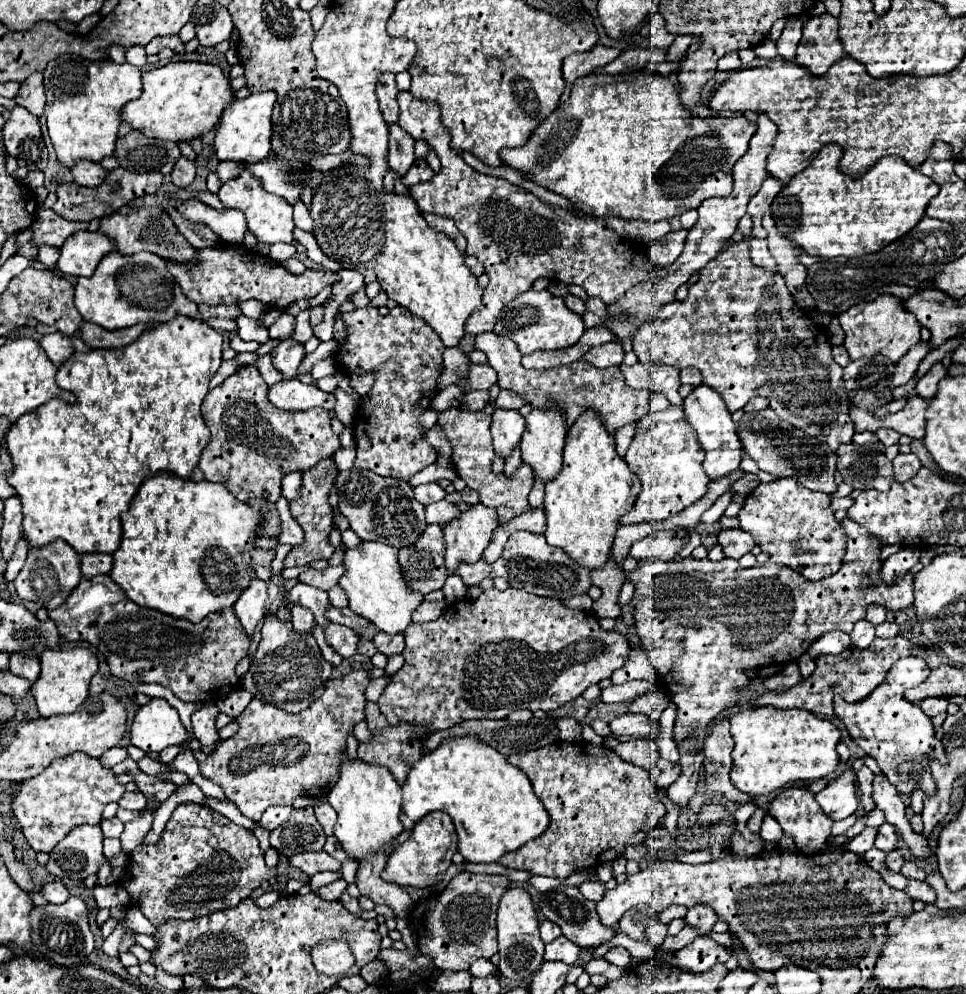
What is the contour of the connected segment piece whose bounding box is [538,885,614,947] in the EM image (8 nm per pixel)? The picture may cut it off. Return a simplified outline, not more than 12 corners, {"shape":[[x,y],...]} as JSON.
{"shape":[[574,885],[542,893],[538,909],[578,947],[614,937]]}

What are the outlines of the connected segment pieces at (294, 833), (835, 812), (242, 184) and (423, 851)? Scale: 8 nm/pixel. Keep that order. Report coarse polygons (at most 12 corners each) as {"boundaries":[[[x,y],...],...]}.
{"boundaries":[[[312,807],[294,809],[270,845],[286,857],[320,851],[326,835]],[[854,771],[828,783],[814,797],[840,821],[858,807]],[[248,171],[218,191],[260,243],[296,243],[292,205]],[[440,811],[414,825],[382,877],[400,887],[438,885],[458,847]]]}

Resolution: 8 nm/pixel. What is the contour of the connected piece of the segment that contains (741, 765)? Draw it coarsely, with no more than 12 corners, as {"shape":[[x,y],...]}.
{"shape":[[742,709],[730,779],[748,795],[828,777],[836,725],[804,709]]}

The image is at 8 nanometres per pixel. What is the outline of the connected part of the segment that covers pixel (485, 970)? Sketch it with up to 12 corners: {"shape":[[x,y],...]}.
{"shape":[[478,959],[470,973],[474,977],[498,975],[490,959]]}

